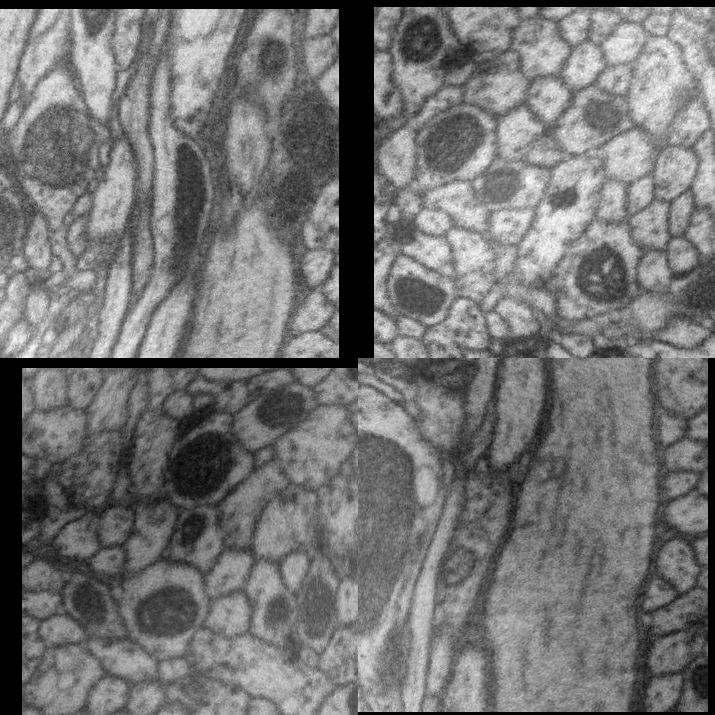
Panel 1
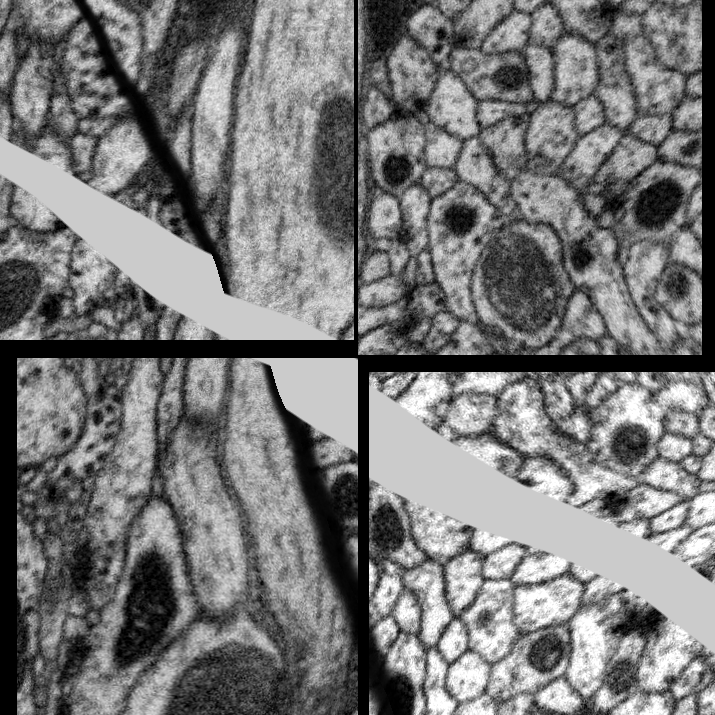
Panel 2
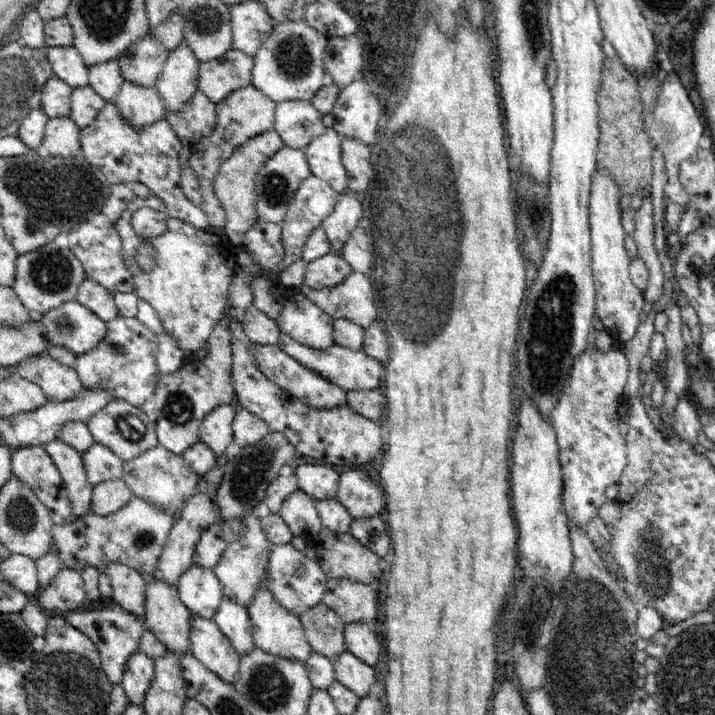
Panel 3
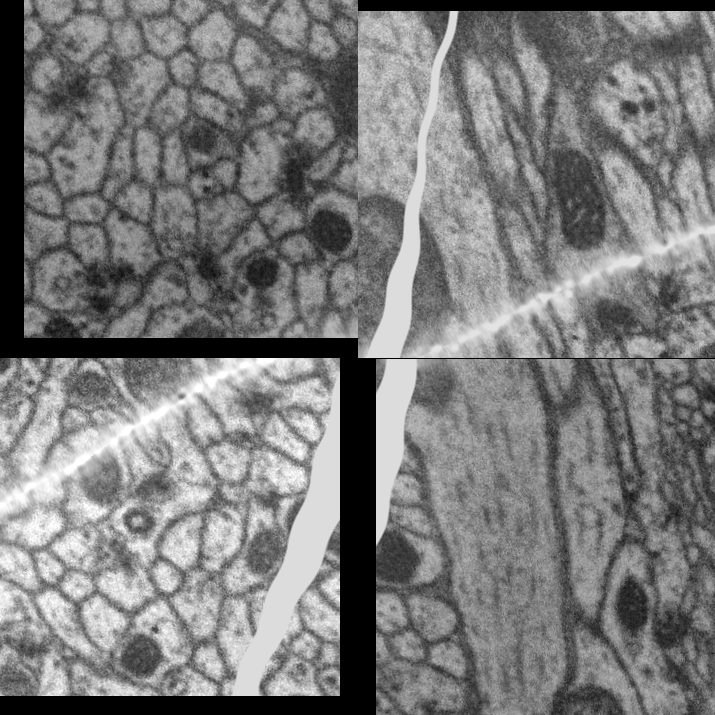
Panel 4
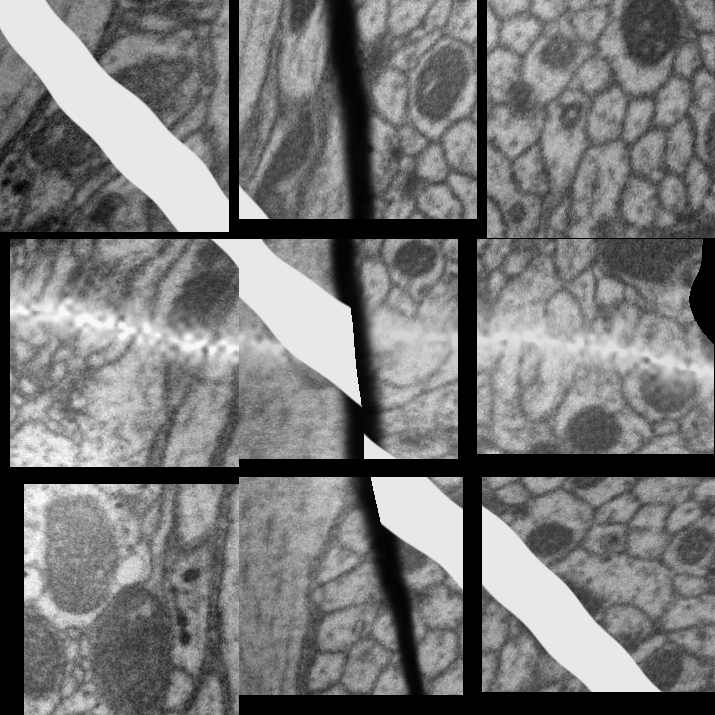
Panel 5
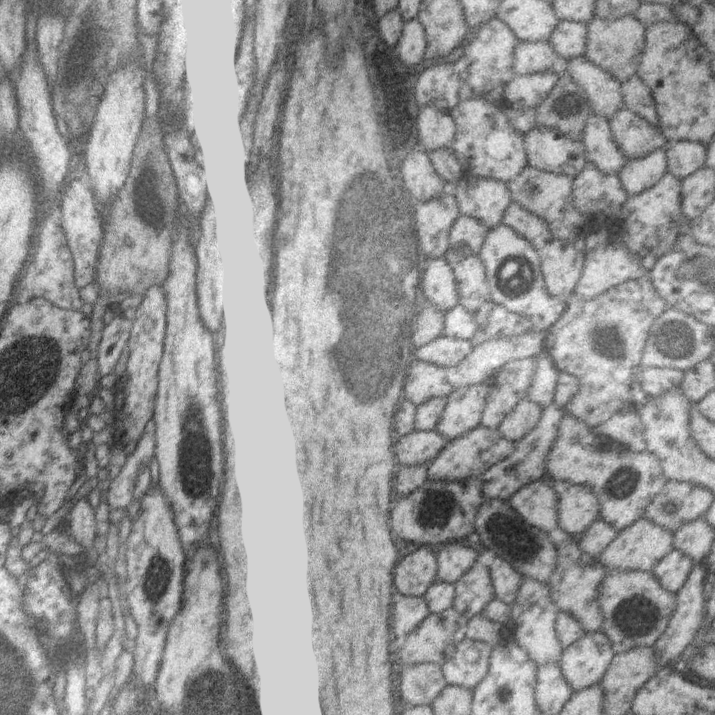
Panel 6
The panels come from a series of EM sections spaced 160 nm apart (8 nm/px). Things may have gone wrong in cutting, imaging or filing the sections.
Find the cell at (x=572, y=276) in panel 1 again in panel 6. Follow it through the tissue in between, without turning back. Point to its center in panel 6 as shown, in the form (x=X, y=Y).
(x=638, y=176)

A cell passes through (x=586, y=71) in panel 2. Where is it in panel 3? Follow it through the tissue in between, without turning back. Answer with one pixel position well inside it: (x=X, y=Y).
(x=141, y=64)

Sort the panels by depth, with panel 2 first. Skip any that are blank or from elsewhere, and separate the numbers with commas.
2, 4, 6, 3, 5, 1

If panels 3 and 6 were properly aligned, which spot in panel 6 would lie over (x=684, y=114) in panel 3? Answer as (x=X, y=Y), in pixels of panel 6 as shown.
(x=72, y=202)

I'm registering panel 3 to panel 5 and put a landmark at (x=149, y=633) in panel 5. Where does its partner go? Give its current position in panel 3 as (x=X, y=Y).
(x=578, y=619)

